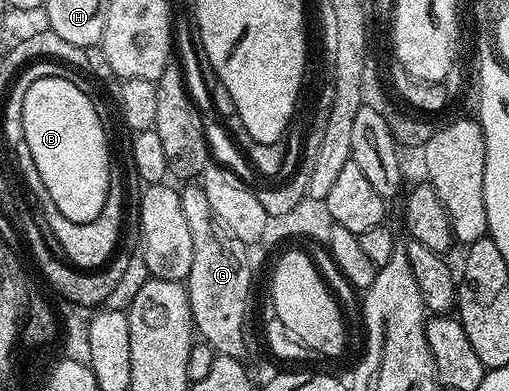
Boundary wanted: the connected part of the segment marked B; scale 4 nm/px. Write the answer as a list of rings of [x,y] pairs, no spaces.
[[[68,78],[37,79],[26,92],[25,105],[22,108],[24,120],[23,144],[29,147],[29,155],[33,155],[33,163],[37,163],[37,171],[41,175],[41,183],[51,188],[51,197],[59,201],[59,210],[67,217],[77,220],[95,215],[101,203],[101,187],[103,186],[103,156],[101,155],[101,135],[105,132],[99,121],[91,113],[91,105],[86,105],[85,98],[77,95],[71,88]]]

